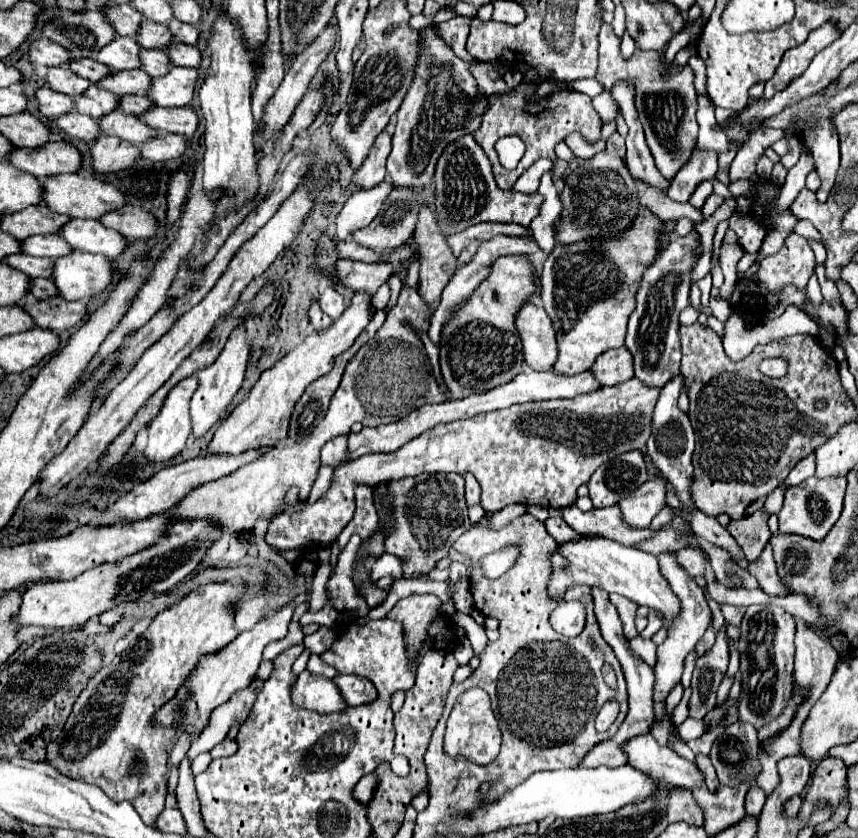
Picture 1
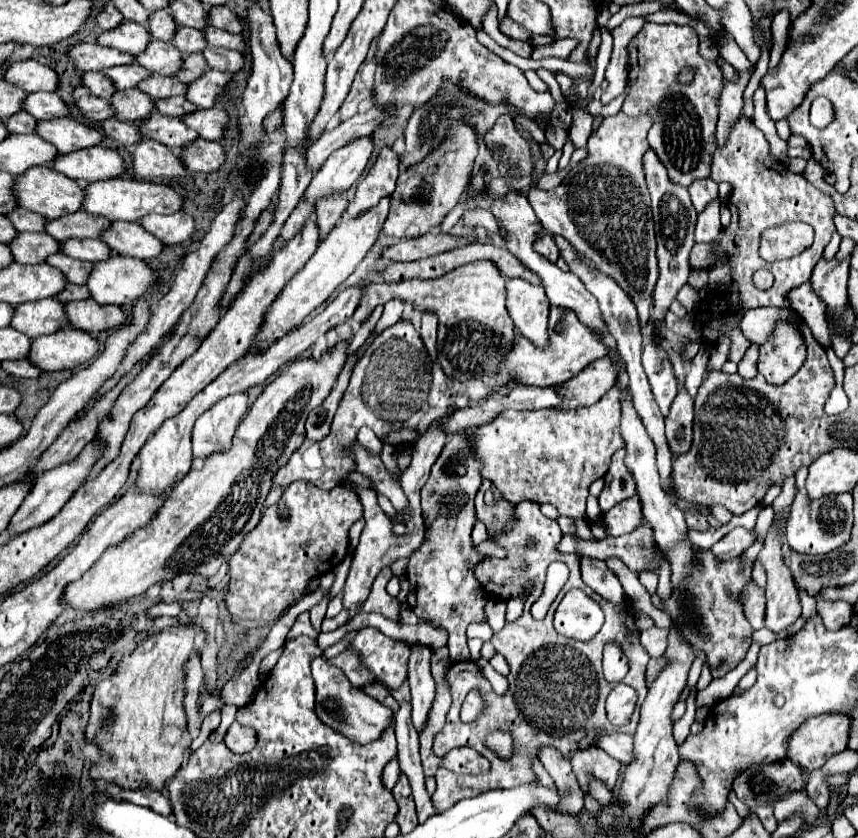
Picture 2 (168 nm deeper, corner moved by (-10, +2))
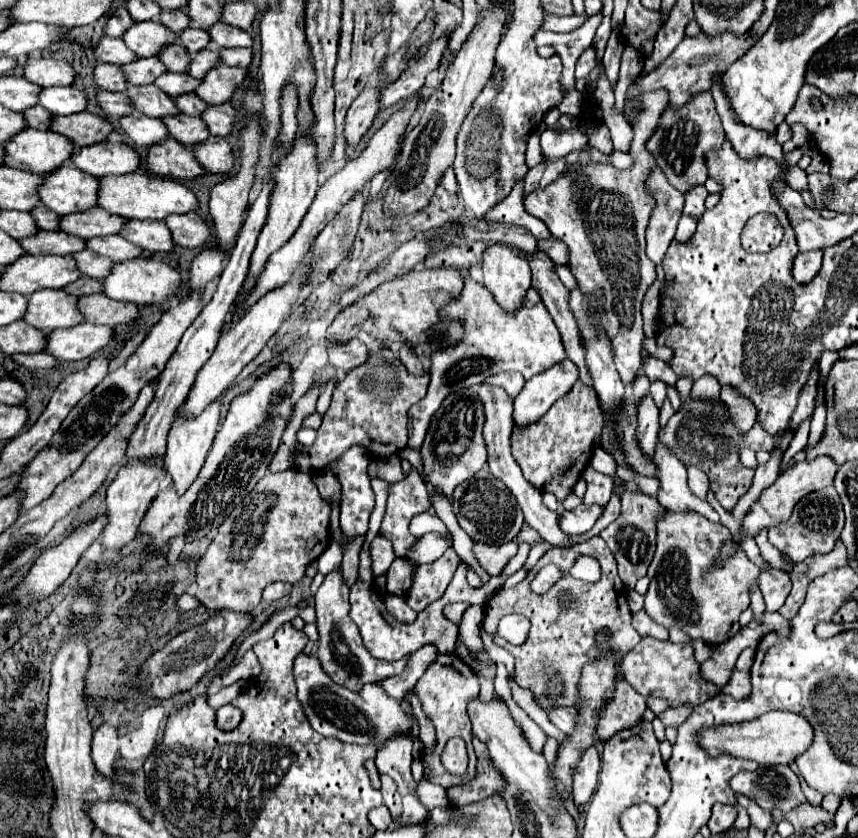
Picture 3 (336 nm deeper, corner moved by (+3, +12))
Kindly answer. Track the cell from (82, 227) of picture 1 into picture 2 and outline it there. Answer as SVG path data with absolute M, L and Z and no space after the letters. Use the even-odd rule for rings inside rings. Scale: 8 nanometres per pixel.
M113 221L109 229L101 231L101 241L113 253L129 255L137 259L157 257L163 249L163 243L157 241L157 237L153 237L141 225L129 221Z

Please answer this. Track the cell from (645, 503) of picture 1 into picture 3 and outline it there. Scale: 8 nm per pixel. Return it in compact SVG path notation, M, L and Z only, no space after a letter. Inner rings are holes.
M578 505L576 509L572 511L562 511L560 513L560 529L566 533L566 535L580 535L580 533L586 533L594 527L596 519L602 515L602 507L588 507L588 505Z

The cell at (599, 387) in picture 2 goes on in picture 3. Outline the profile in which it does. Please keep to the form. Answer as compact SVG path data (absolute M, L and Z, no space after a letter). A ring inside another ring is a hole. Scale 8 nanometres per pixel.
M568 359L526 381L522 393L514 399L514 425L526 429L528 425L542 419L552 403L566 395L568 387L572 387L572 383L576 381L576 365Z

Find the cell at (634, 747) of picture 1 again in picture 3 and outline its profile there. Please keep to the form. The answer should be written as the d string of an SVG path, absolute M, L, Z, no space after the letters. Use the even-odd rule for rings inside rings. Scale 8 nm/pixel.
M554 707L554 709L550 709L548 719L560 731L568 733L576 725L576 707Z

